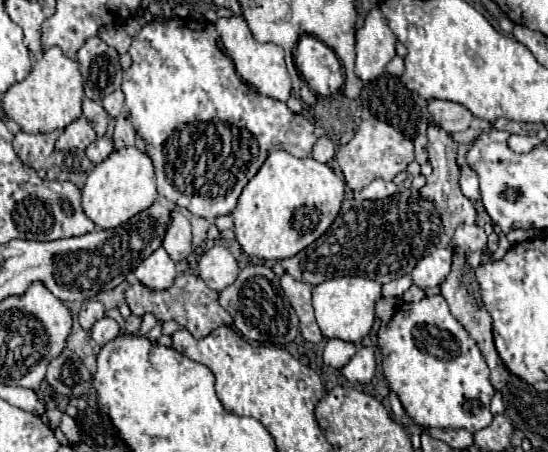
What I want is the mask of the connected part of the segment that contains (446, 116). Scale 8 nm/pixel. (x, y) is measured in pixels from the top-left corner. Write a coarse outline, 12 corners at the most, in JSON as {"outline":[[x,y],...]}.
{"outline":[[430,100],[432,122],[448,134],[474,118],[462,104]]}

